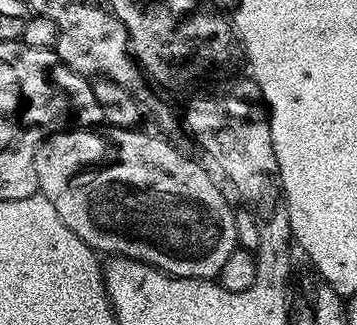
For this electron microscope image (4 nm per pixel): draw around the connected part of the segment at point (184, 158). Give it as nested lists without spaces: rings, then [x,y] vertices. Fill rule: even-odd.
[[[70,127],[62,132],[51,134],[37,148],[35,155],[35,175],[40,196],[47,198],[55,207],[59,219],[63,219],[63,223],[67,223],[67,227],[71,227],[71,231],[75,231],[75,235],[79,235],[79,239],[83,239],[83,243],[87,243],[98,254],[109,253],[108,255],[113,257],[126,257],[169,273],[172,277],[216,278],[223,271],[223,263],[227,263],[227,259],[231,259],[231,255],[239,248],[235,231],[234,206],[229,206],[228,199],[221,194],[221,189],[213,182],[212,175],[199,162],[192,161],[185,153],[180,153],[164,136],[156,132],[144,133],[143,130],[144,128],[141,127],[136,129],[109,127],[104,130],[106,133],[97,133],[101,131],[93,127]]]

